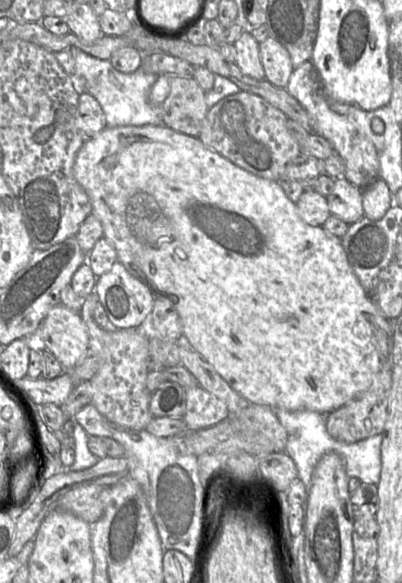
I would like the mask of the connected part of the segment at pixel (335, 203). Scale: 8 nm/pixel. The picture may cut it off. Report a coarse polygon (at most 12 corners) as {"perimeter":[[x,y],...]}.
{"perimeter":[[343,176],[327,196],[331,215],[349,225],[364,217],[362,189]]}

